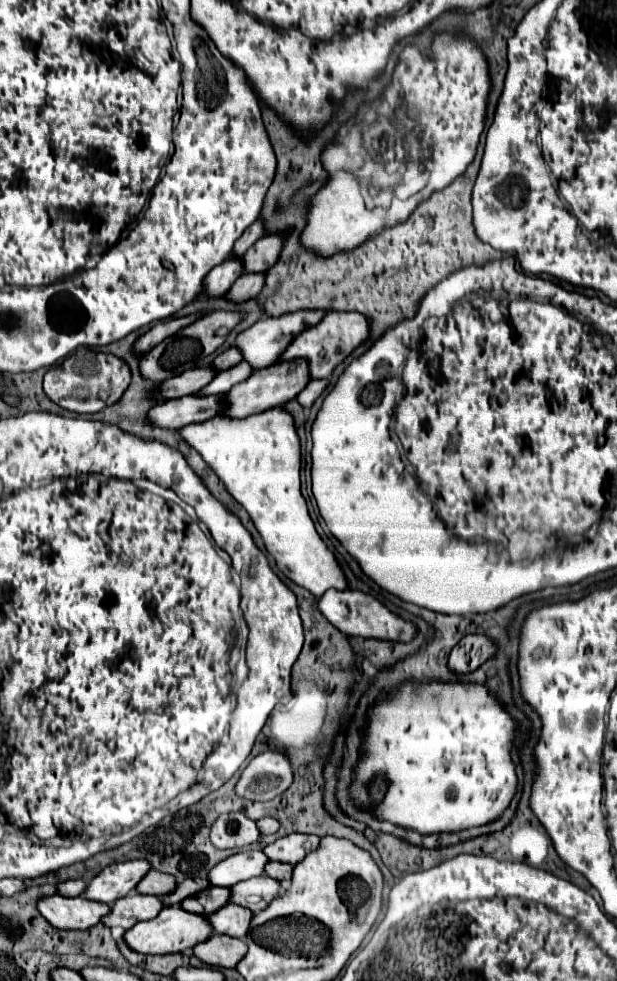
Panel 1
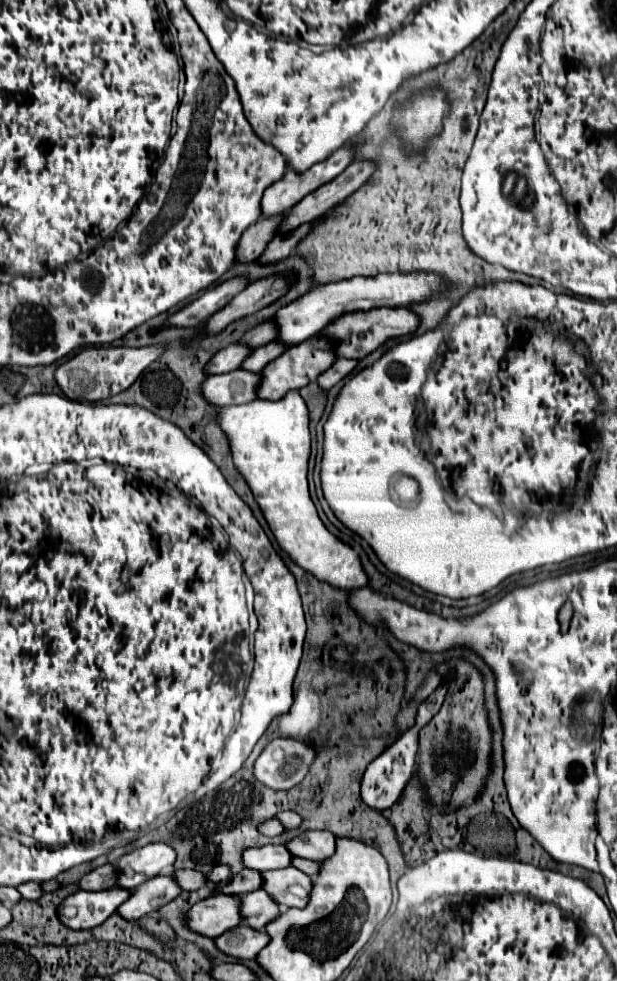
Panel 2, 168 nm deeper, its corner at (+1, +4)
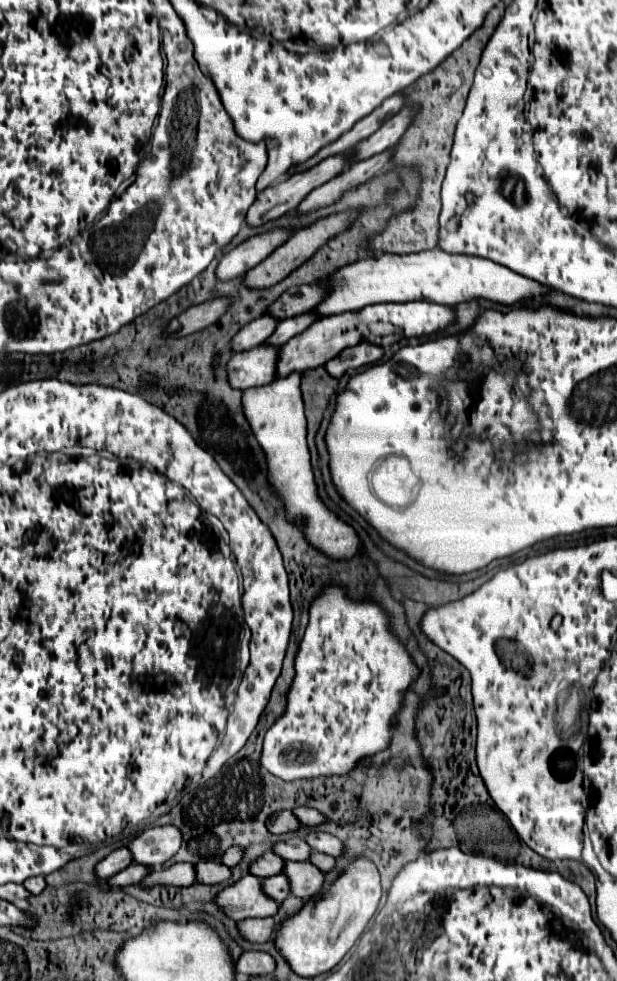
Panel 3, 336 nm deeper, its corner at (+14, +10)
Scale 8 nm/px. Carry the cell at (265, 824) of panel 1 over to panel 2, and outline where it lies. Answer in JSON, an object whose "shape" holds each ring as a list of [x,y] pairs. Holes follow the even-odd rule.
{"shape":[[[281,812],[277,818],[283,822],[283,826],[285,826],[287,830],[291,830],[291,828],[299,828],[301,822],[303,822],[301,814],[297,814],[297,812]]]}

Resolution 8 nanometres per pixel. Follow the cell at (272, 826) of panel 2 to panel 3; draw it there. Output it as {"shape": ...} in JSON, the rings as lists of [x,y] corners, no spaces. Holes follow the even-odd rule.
{"shape":[[[284,810],[284,812],[276,812],[274,816],[268,818],[268,830],[272,834],[284,834],[290,830],[296,830],[300,826],[300,822],[292,816],[292,812]]]}

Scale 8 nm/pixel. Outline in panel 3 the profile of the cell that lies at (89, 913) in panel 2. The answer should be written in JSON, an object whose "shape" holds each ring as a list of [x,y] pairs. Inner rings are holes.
{"shape":[[[132,864],[132,866],[124,868],[124,872],[118,872],[116,876],[108,878],[108,886],[110,886],[110,888],[124,888],[124,886],[132,886],[132,884],[138,884],[146,874],[148,874],[148,868],[146,868],[146,866]]]}

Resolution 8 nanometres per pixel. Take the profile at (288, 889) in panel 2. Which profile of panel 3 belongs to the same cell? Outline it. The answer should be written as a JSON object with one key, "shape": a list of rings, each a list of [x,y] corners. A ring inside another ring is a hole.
{"shape":[[[286,862],[284,864],[284,876],[288,876],[290,894],[296,898],[312,898],[320,892],[324,876],[318,868],[314,868],[310,862]]]}

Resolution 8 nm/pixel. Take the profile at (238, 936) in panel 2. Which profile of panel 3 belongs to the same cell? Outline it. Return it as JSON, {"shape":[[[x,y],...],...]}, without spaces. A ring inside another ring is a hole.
{"shape":[[[262,918],[262,920],[240,920],[238,932],[248,942],[268,942],[274,932],[274,918]]]}

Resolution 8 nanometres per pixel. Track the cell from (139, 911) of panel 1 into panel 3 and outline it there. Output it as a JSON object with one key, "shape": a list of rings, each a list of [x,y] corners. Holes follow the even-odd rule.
{"shape":[[[172,864],[170,868],[152,868],[146,880],[138,886],[152,888],[152,886],[190,886],[194,884],[194,864]]]}

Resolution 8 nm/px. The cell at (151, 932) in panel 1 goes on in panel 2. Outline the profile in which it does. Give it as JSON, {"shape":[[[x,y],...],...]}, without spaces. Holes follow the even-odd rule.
{"shape":[[[215,894],[197,902],[189,910],[189,926],[205,936],[217,938],[223,932],[239,926],[241,918],[241,900],[235,894]]]}

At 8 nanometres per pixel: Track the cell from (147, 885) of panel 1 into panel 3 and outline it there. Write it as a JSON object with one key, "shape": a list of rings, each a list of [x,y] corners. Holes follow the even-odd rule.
{"shape":[[[200,862],[196,864],[196,882],[200,884],[220,884],[230,878],[230,868],[220,862]]]}

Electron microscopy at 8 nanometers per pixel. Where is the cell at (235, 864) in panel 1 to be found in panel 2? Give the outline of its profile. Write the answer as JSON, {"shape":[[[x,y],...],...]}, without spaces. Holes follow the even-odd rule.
{"shape":[[[261,846],[261,848],[249,848],[245,850],[245,866],[253,870],[277,870],[287,868],[293,860],[293,854],[287,850],[287,846]]]}

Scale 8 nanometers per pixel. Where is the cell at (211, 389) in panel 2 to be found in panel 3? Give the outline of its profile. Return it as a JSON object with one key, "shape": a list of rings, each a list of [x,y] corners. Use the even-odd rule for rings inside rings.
{"shape":[[[258,346],[246,352],[238,352],[228,362],[228,382],[236,390],[252,386],[264,386],[274,380],[278,350],[272,346]]]}

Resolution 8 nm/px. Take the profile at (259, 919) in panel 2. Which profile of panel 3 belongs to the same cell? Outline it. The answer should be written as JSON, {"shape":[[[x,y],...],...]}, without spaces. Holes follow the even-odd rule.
{"shape":[[[282,874],[270,876],[264,880],[264,892],[268,892],[268,896],[272,896],[272,900],[276,900],[278,904],[282,904],[284,898],[288,898],[290,890],[288,890],[288,880]]]}

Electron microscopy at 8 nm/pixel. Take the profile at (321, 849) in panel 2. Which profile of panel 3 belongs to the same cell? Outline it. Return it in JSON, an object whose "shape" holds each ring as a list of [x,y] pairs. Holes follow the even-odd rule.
{"shape":[[[312,830],[312,832],[306,834],[304,840],[316,852],[324,852],[324,854],[330,854],[330,856],[340,856],[340,852],[342,852],[342,842],[336,836],[328,834],[328,832]]]}

